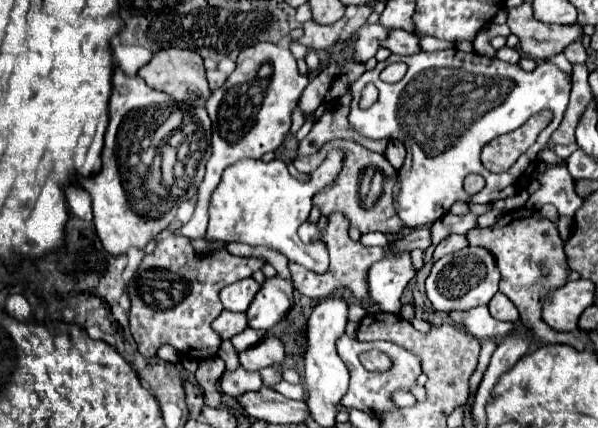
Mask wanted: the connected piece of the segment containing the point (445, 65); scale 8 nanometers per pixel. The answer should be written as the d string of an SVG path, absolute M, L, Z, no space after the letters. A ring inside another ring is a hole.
M457 48L419 52L413 56L391 54L351 84L353 100L349 126L365 138L401 140L405 144L407 158L397 172L399 178L393 200L397 204L395 210L399 210L399 218L409 228L417 228L439 220L455 202L489 204L525 190L537 166L537 152L547 146L563 118L569 92L571 82L567 74L551 62L541 62L533 72L523 72L517 64L507 64L497 58L491 60ZM391 62L405 62L409 66L405 78L397 84L385 84L379 78L381 70ZM367 82L373 82L379 88L379 98L371 108L361 110L359 96ZM541 110L551 110L553 120L537 136L537 142L505 174L487 172L479 158L483 146L501 134L517 130ZM471 172L481 174L487 182L485 188L473 196L463 190L463 178Z

